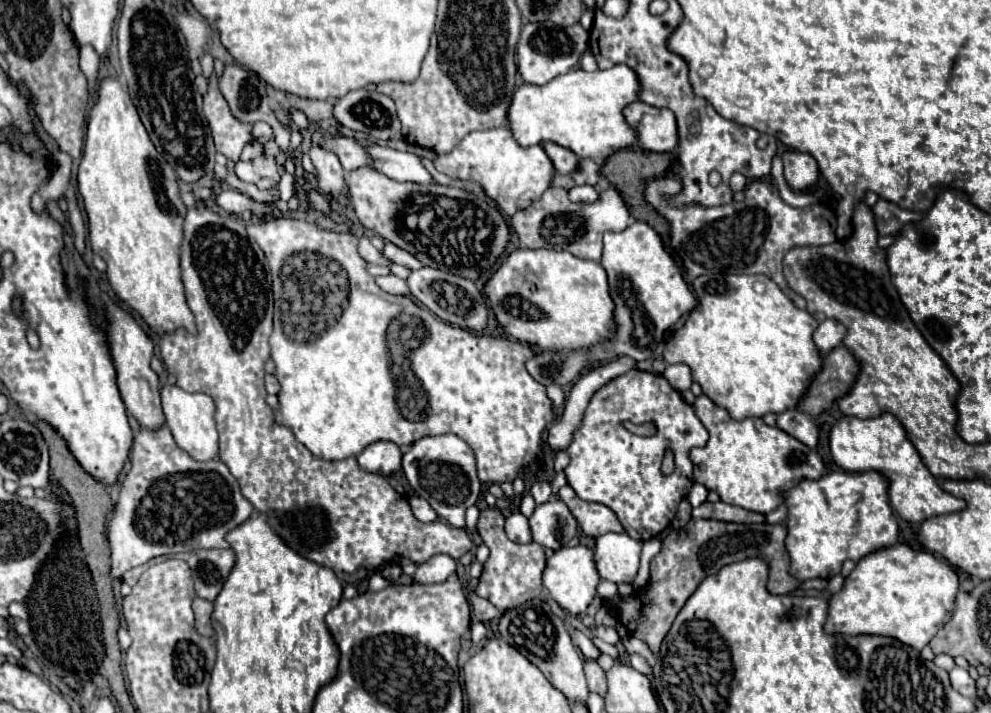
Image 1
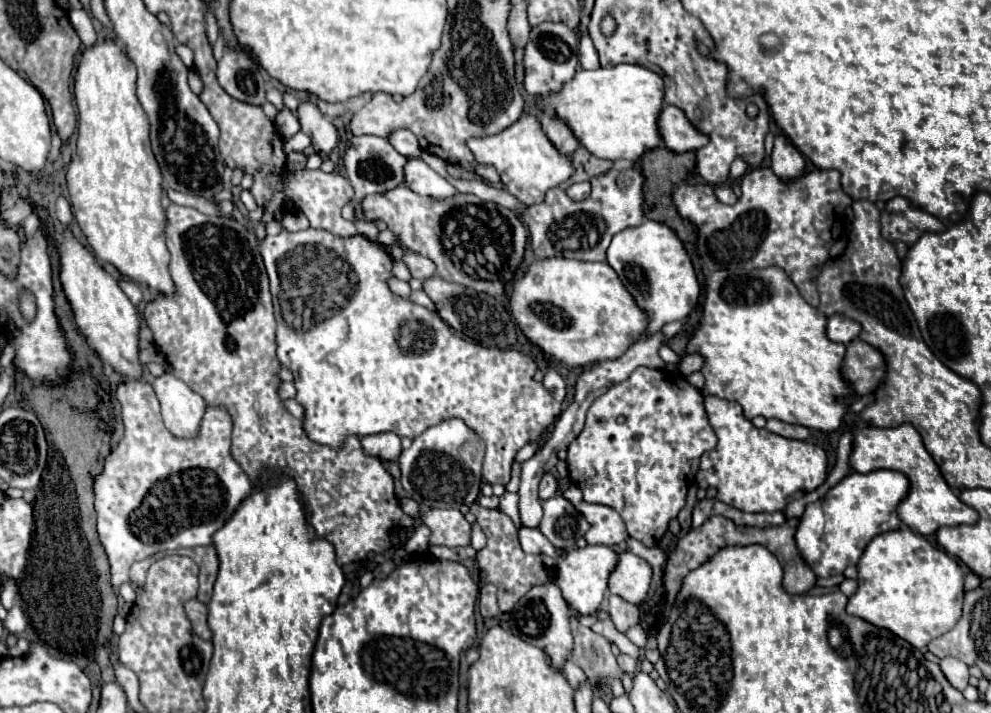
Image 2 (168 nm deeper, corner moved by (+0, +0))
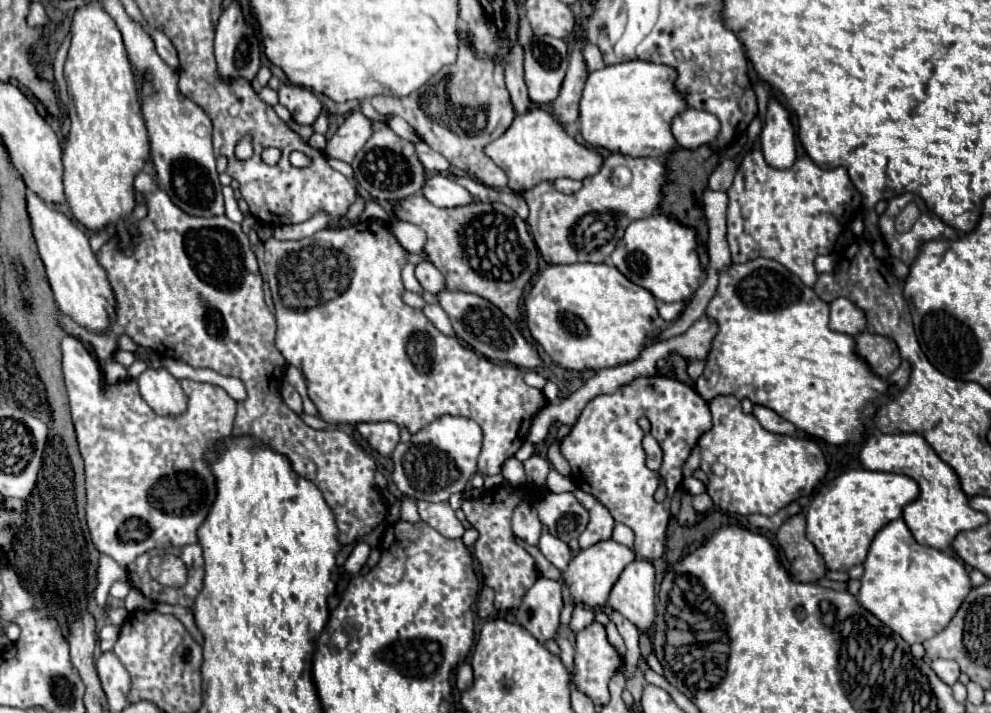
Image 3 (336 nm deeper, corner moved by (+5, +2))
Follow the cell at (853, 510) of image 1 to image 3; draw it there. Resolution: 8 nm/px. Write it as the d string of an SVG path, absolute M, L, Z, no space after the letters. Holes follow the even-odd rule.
M846 469L832 481L826 481L810 505L806 507L806 537L816 547L820 557L824 559L828 569L836 571L848 571L854 565L864 563L870 541L874 535L890 521L898 519L902 515L902 509L906 503L914 501L918 497L918 483L902 473L882 473L882 471L868 471L868 469Z

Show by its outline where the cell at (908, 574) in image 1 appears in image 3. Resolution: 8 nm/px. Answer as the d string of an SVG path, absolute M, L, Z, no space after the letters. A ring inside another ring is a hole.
M896 519L876 533L860 583L858 603L908 645L922 643L940 633L972 587L964 563L950 553L916 543L904 519Z

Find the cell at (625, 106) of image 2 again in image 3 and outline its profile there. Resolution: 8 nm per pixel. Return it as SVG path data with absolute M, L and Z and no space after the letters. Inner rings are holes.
M626 61L590 71L580 99L580 133L584 141L610 153L664 161L676 149L670 121L686 109L682 97L674 93L674 77L674 69L648 61Z

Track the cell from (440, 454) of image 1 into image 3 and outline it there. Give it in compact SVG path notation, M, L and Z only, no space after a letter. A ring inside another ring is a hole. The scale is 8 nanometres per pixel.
M442 415L424 429L420 429L408 443L398 443L392 453L394 471L392 481L414 501L448 501L450 495L462 493L472 479L476 469L476 459L482 447L482 429L476 421L468 417Z

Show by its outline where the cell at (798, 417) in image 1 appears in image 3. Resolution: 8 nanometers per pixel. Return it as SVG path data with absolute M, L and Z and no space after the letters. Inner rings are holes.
M754 405L754 417L770 433L780 433L780 435L794 435L796 433L796 427L790 421L784 421L782 417L778 417L778 413L774 413L768 407Z

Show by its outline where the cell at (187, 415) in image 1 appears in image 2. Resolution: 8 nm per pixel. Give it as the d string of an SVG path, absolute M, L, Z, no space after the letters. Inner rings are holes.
M163 373L161 377L157 377L153 381L153 389L161 403L161 417L165 421L165 427L175 437L195 437L207 407L203 397L191 391L187 383L171 373Z

